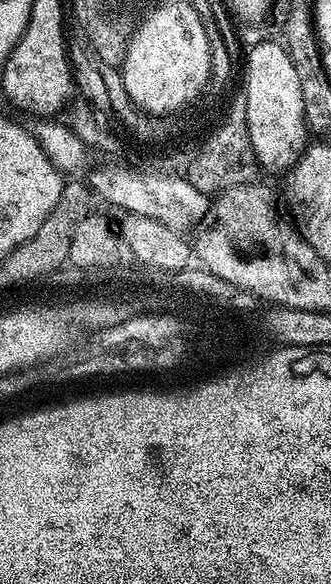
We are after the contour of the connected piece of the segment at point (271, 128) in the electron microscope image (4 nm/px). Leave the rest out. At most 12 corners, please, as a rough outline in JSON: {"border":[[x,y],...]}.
{"border":[[273,42],[245,57],[247,130],[262,168],[307,146],[303,89]]}

